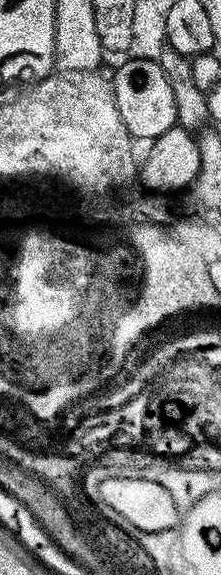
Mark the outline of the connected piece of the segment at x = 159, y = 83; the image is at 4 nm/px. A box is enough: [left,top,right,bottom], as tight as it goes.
[113,57,177,141]

